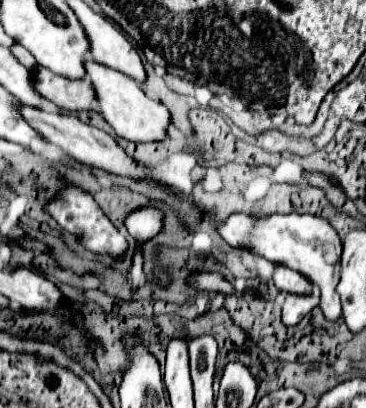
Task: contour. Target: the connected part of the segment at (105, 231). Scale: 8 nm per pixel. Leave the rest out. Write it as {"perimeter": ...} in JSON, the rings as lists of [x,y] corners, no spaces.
{"perimeter":[[[69,186],[65,192],[59,194],[59,198],[53,198],[45,210],[59,222],[59,226],[63,226],[63,230],[77,234],[81,238],[81,242],[95,254],[109,254],[113,258],[121,256],[127,250],[127,242],[125,238],[119,234],[119,230],[109,222],[109,218],[105,216],[105,212],[93,202],[93,198],[83,192],[77,186]]]}

